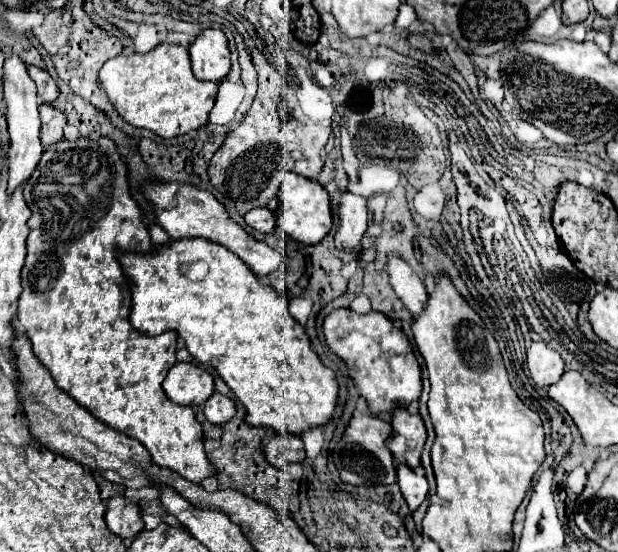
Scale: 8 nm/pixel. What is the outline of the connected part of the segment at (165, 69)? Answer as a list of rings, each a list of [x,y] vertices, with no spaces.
[[[160,44],[150,54],[120,54],[102,66],[100,84],[126,122],[148,128],[162,138],[202,128],[208,122],[218,92],[214,82],[194,78],[188,50],[180,44]]]

